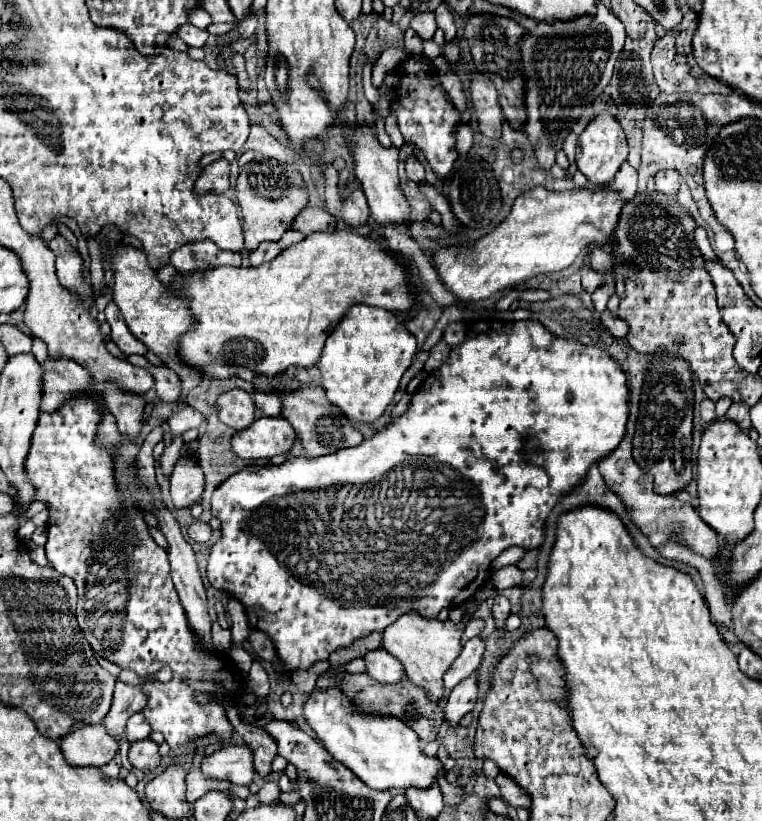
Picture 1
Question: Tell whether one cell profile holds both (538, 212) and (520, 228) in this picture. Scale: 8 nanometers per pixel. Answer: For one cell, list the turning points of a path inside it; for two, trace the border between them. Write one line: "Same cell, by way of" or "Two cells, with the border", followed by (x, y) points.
Same cell, by way of (534, 227)

